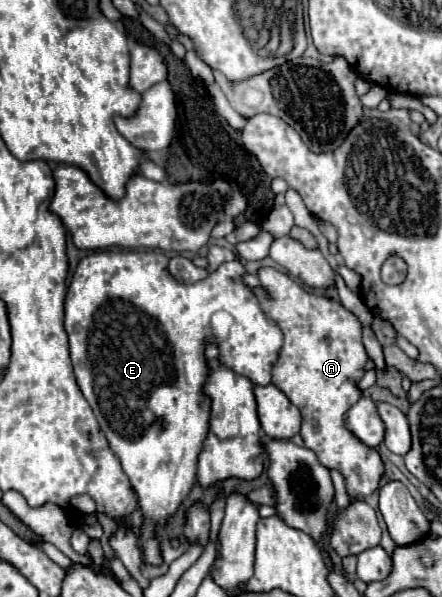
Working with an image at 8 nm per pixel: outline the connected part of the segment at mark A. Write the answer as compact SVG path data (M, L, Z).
M271 267L259 269L259 281L263 289L253 289L263 311L279 323L285 341L279 353L279 361L273 367L273 385L279 387L287 399L301 411L301 437L305 441L305 447L311 449L319 463L327 469L337 469L343 473L345 483L347 483L347 493L349 497L365 497L371 495L373 491L379 489L379 479L383 475L383 461L375 449L363 447L355 435L351 435L343 427L343 415L347 413L347 407L351 403L357 403L361 397L361 391L357 389L357 381L363 377L363 367L367 363L367 353L361 343L361 323L353 313L349 313L339 301L331 301L321 295L307 293L299 283L295 283L291 277L285 273L279 273Z

